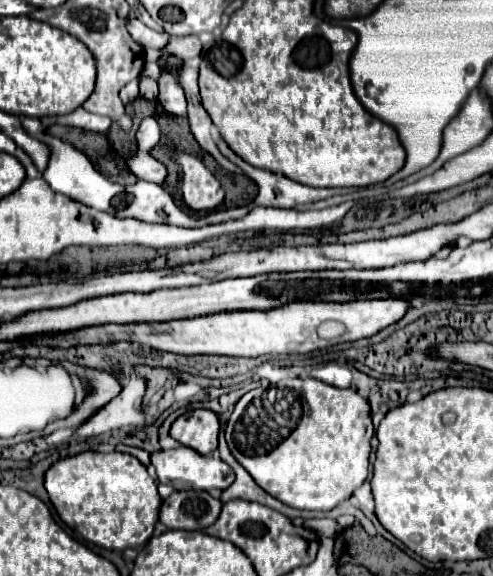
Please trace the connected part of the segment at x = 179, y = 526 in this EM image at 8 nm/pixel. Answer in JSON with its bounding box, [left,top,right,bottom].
[159,490,221,530]

